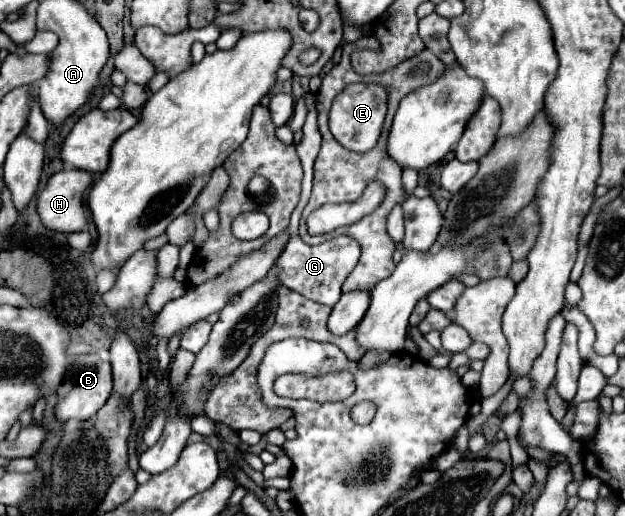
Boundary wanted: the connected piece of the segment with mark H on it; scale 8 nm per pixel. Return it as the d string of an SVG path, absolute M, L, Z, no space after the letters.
M63 169L55 175L49 177L45 189L37 197L37 213L41 223L57 233L75 233L75 231L85 231L87 229L87 219L85 219L85 209L83 209L83 193L91 185L93 177L87 171L81 169Z

